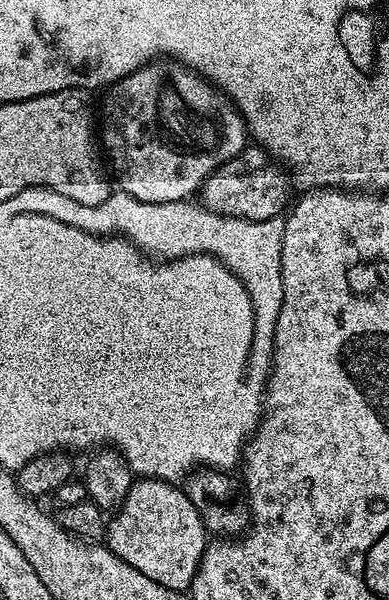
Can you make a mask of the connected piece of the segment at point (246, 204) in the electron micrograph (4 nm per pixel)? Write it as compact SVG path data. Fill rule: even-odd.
M249 145L240 155L224 163L205 180L199 199L203 206L220 215L247 221L267 221L278 218L286 210L290 202L289 191L291 192L291 179L286 168L274 161L268 151Z

